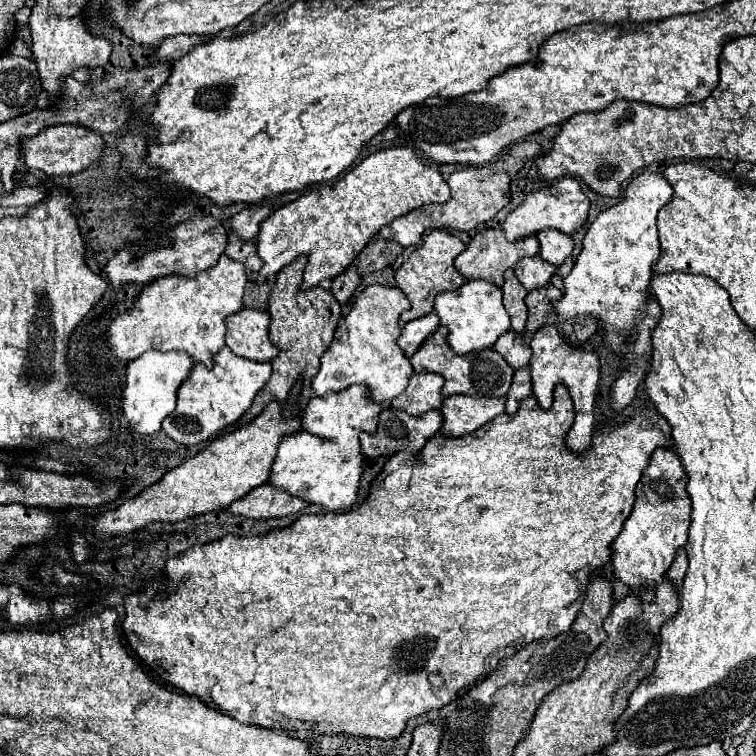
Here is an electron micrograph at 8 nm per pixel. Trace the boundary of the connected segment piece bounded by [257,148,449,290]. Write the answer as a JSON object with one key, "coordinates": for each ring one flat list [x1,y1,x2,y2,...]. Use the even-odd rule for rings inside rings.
{"coordinates":[[389,148,389,150,369,154,361,164,357,164,351,172,347,172,337,182,323,184,317,190,311,190,309,194,297,198,295,202,277,208,269,218,265,218,259,224,257,256,263,260,263,268,259,270,257,282,265,284,269,276,277,276,287,264,291,264,299,256,307,256,307,266,303,270,303,284,301,284,303,290,317,286,327,278,331,280,355,260,355,256,383,226,389,226,395,218,415,208,433,202,447,202,447,200,449,200,449,186,445,178,439,174,437,168,421,164,409,148]]}

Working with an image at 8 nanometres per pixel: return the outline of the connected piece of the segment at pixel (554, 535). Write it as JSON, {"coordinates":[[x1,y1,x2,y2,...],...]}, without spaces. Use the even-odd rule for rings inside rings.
{"coordinates":[[559,386,559,394,549,410,541,410,537,400,529,396,521,402,515,414,501,414,473,434,463,438,447,438,437,434,429,438,423,450,417,454,393,454,371,482,367,500,349,512,323,516,303,514,291,526,271,530,263,536,227,534,219,540,195,544,181,554,169,556,161,576,153,576,147,580,143,590,125,598,125,620,121,626,125,644,147,666,161,666,167,674,167,682,191,696,195,696,195,676,245,674,245,678,255,678,247,680,255,684,247,686,249,690,245,690,243,696,233,696,229,706,225,704,223,708,229,716,235,716,245,724,285,732,307,742,321,742,321,738,339,734,375,736,381,740,397,738,405,730,409,718,447,706,459,696,461,690,473,686,479,678,483,678,483,674,487,676,499,666,501,660,513,656,525,648,525,644,567,632,581,610,583,592,591,570,603,566,611,558,611,542,619,536,627,516,633,510,635,486,641,478,641,472,649,464,655,448,669,448,667,436,671,434,671,428,653,404,639,405,631,420,619,426,603,426,593,434,593,448,581,456,573,456,573,452,565,446,565,434,571,428,573,418,573,402,565,386]]}

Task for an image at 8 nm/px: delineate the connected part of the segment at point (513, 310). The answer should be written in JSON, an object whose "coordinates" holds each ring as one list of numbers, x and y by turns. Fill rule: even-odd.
{"coordinates":[[511,268,505,272,505,284,503,284,501,292,503,292,503,306,511,316,511,330,515,334,523,334,525,332,525,320,527,320,527,306,525,306,527,290,515,278]]}

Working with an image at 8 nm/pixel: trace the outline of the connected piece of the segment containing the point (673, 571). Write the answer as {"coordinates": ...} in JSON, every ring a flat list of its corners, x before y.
{"coordinates":[[685,546,679,548,679,552,677,552,677,556,675,556,675,560,673,560,673,564,671,564,669,572,667,572,667,578,673,580,673,584,677,584,677,588,681,586,683,576,687,572,687,554,685,552,687,552]]}

